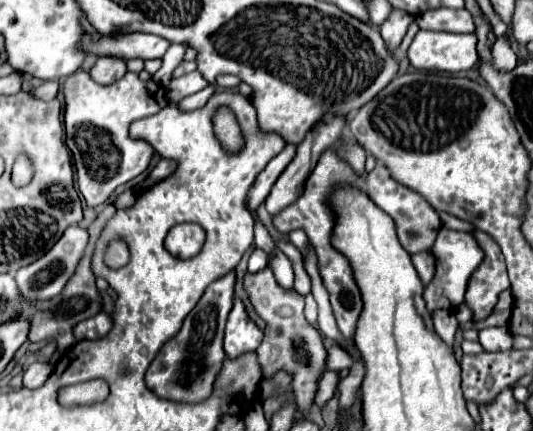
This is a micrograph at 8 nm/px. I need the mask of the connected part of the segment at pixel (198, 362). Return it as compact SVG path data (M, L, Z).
M235 269L225 273L223 277L213 281L211 287L205 289L199 303L185 317L181 331L175 335L175 339L163 345L157 359L149 365L145 381L153 393L157 393L163 399L187 401L187 403L203 401L211 395L217 369L225 359L223 329L227 315L233 307L233 287L235 287Z

